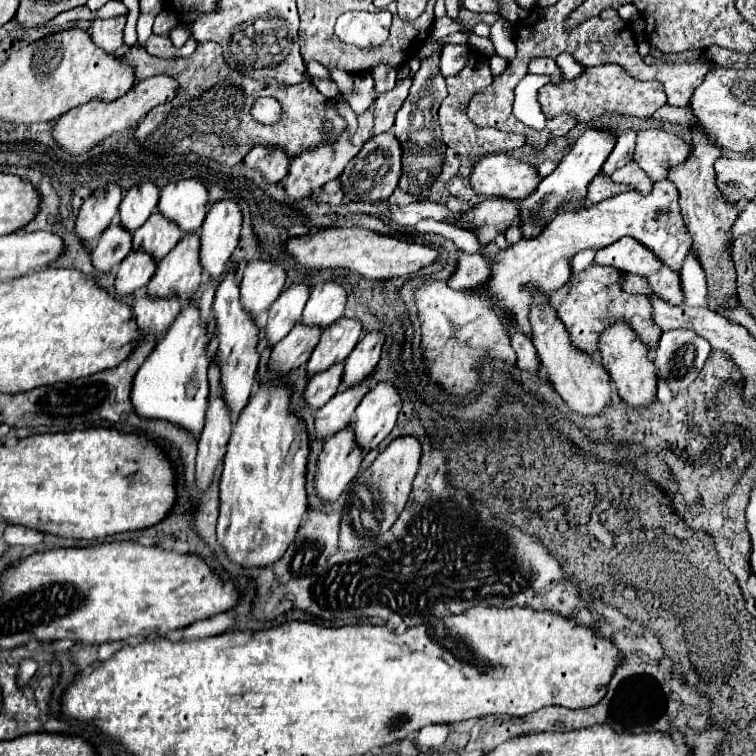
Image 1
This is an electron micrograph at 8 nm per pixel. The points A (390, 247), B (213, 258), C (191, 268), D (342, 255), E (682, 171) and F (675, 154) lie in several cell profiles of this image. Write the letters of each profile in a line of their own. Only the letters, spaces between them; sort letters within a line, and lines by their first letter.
A D
B
C
E
F

